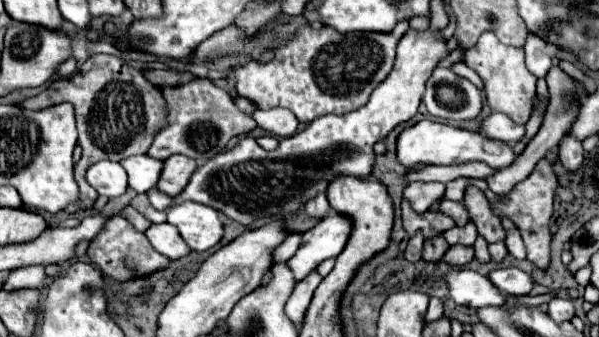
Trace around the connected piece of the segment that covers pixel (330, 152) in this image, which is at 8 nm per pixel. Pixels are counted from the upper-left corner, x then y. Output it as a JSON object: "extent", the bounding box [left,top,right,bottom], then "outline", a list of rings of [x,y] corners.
{"extent":[172,29,446,225],"outline":[[[426,29],[424,33],[408,31],[396,51],[392,73],[374,89],[370,101],[346,115],[322,115],[308,123],[300,133],[280,139],[278,147],[264,151],[256,139],[244,137],[240,143],[200,165],[186,189],[172,199],[172,205],[194,201],[208,205],[240,225],[250,225],[256,219],[282,219],[296,215],[310,199],[326,193],[328,185],[342,175],[368,179],[376,165],[374,143],[382,141],[394,127],[410,121],[420,105],[424,85],[440,59],[444,59],[446,43]]]}

